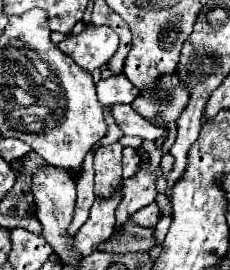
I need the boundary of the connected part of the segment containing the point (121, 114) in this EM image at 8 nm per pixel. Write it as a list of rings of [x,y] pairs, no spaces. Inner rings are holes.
[[[117,104],[117,106],[113,106],[113,116],[115,116],[117,126],[125,134],[129,134],[129,136],[139,136],[143,140],[167,138],[167,130],[165,128],[159,128],[151,120],[145,120],[129,104]]]

